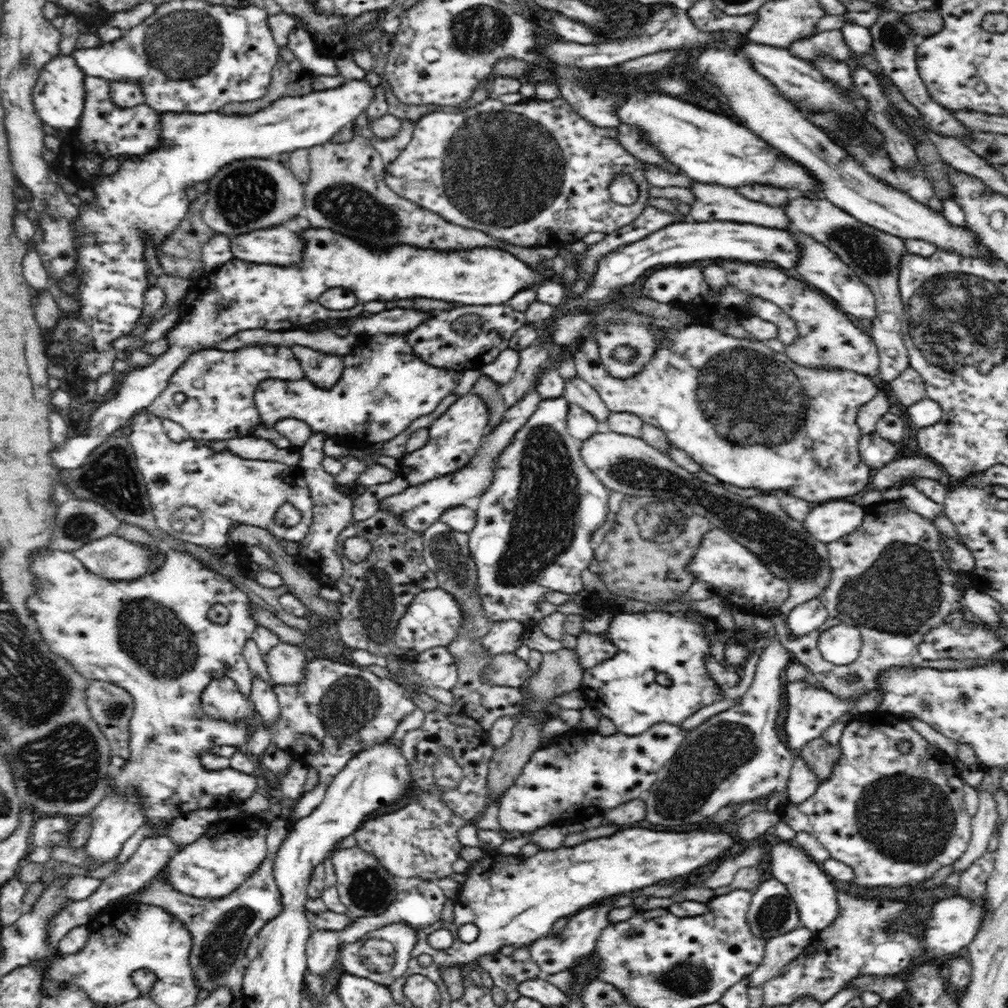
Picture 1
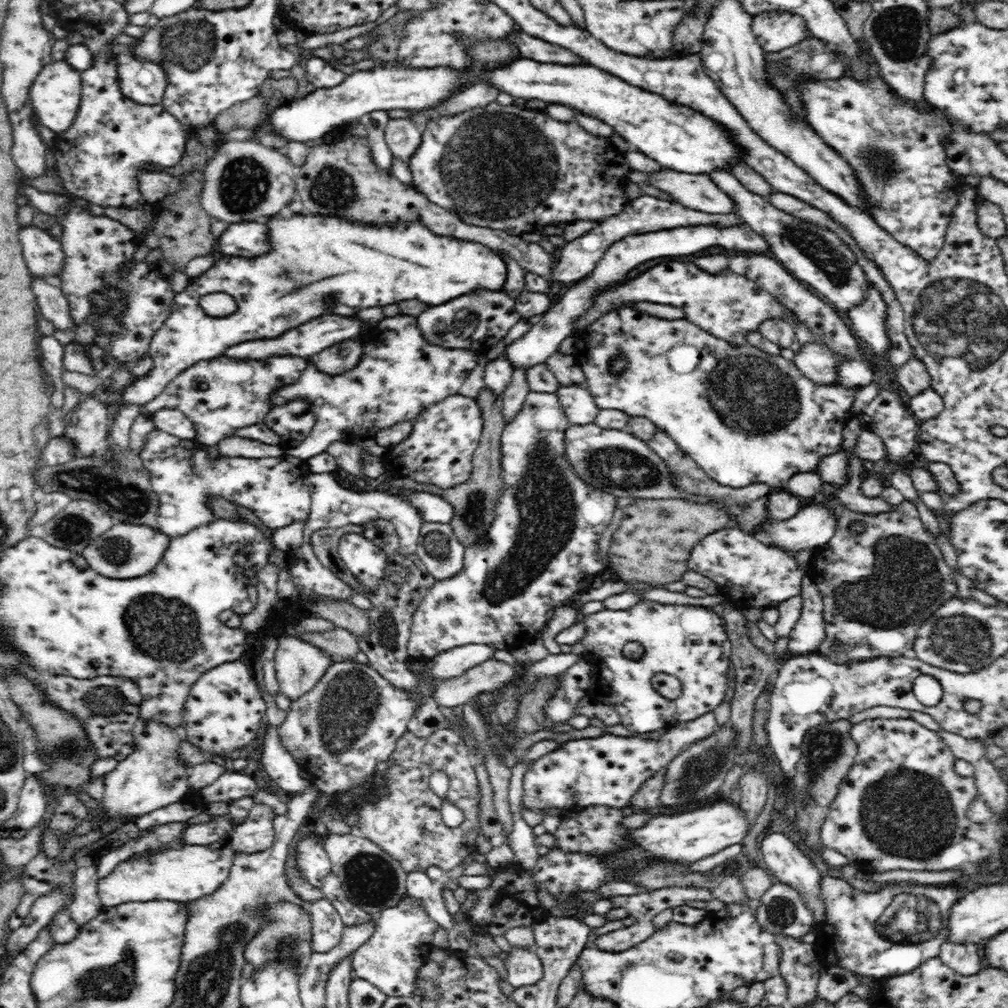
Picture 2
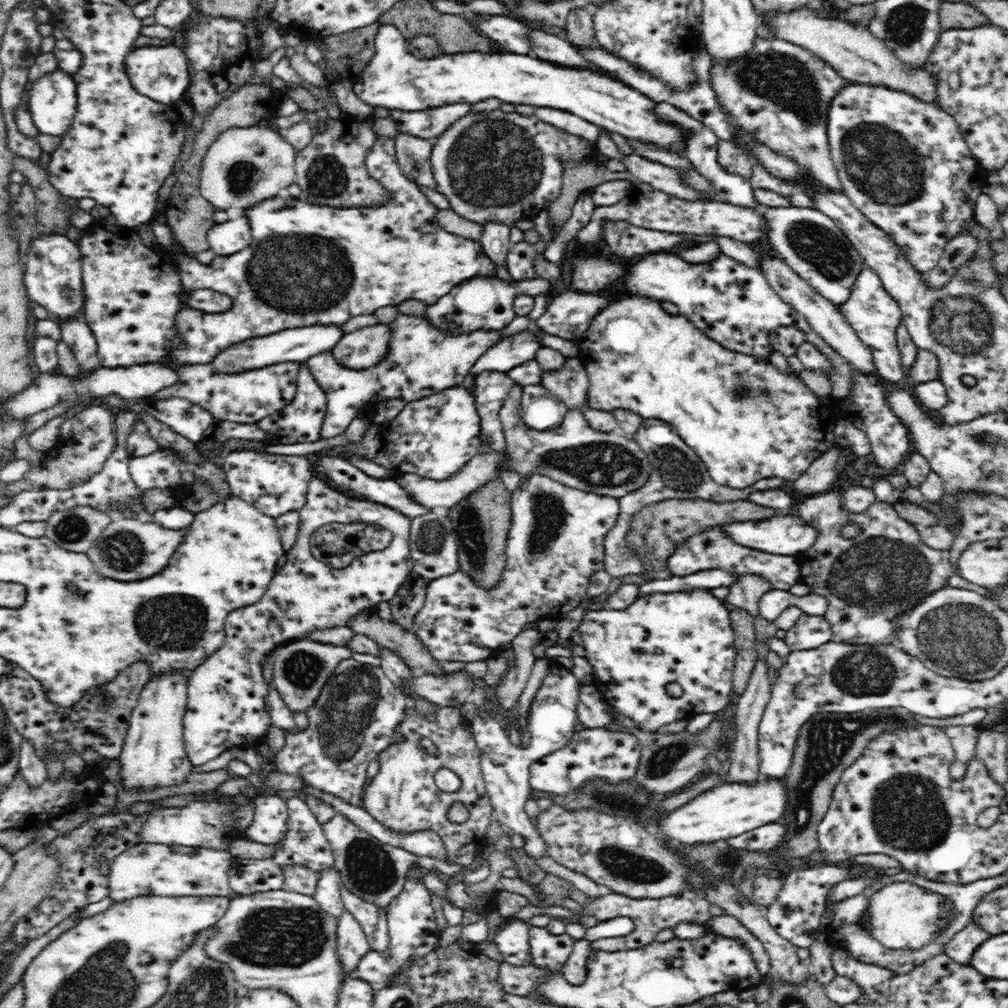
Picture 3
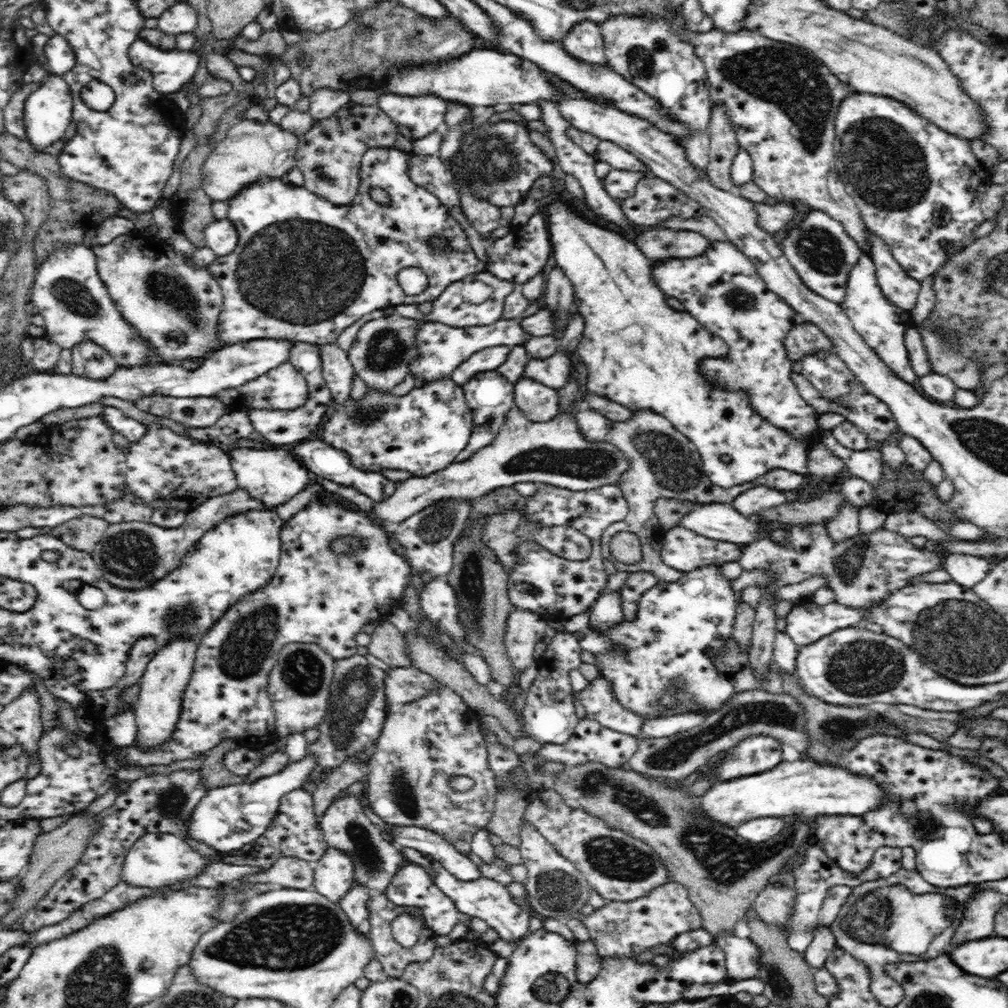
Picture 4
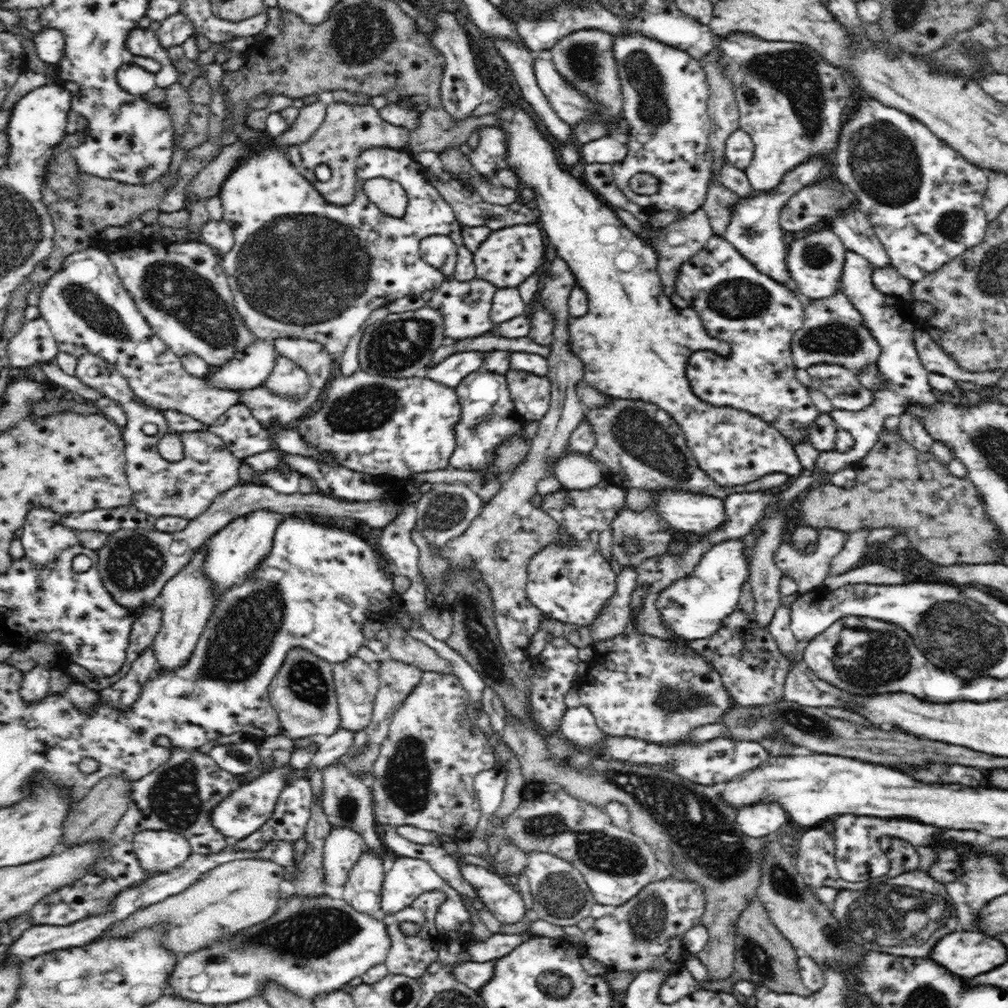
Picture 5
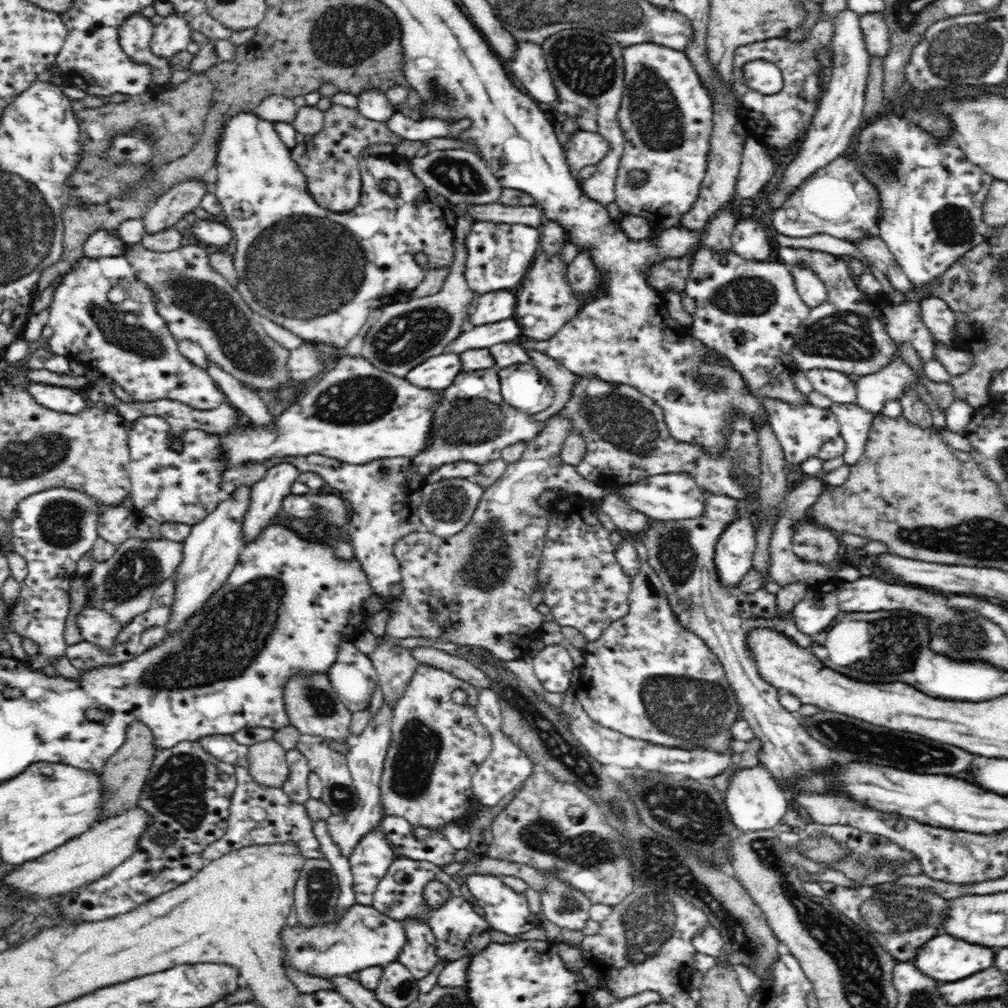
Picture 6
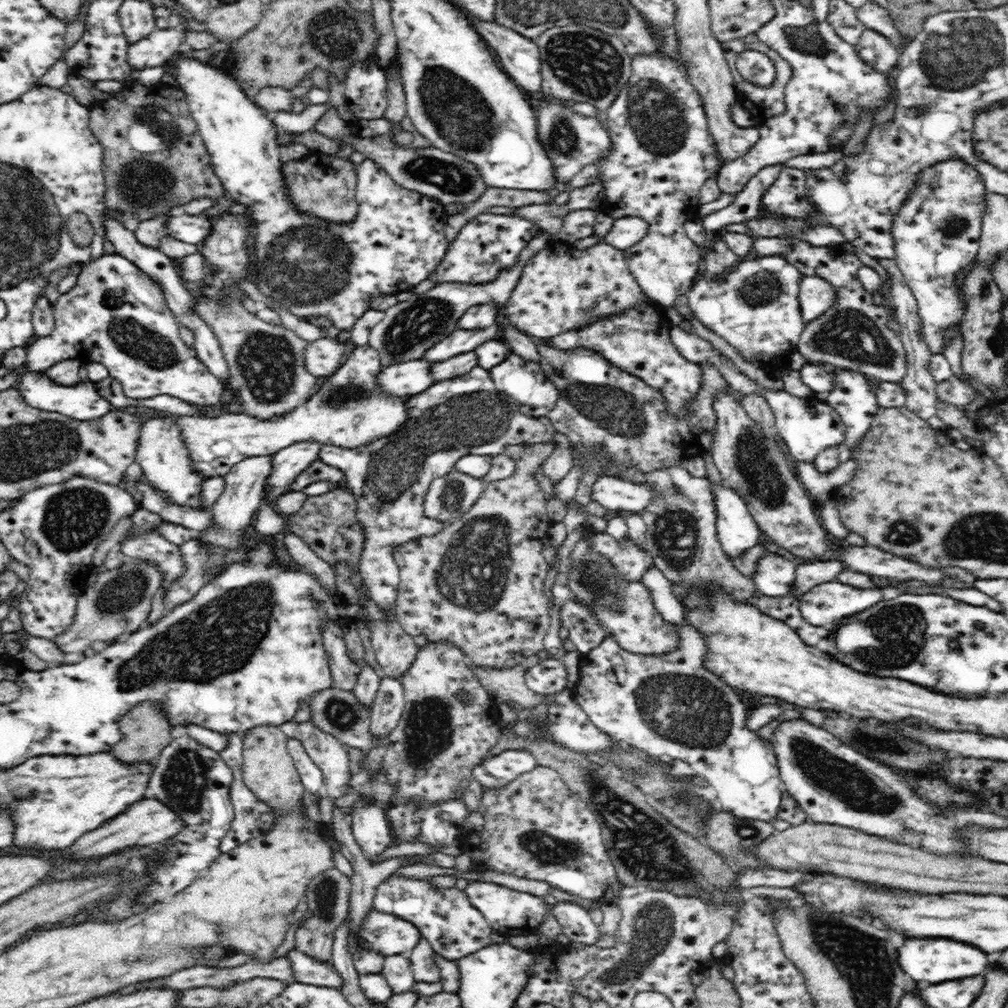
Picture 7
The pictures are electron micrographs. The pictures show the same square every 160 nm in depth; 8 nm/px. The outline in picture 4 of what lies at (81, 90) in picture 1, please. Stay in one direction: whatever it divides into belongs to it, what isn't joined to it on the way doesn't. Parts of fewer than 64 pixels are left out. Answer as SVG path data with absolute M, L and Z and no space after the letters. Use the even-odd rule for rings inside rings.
M50 74L46 82L41 82L40 86L27 97L24 120L29 142L40 152L44 152L46 146L50 146L52 142L64 136L64 132L68 130L70 122L73 121L73 96L62 75Z

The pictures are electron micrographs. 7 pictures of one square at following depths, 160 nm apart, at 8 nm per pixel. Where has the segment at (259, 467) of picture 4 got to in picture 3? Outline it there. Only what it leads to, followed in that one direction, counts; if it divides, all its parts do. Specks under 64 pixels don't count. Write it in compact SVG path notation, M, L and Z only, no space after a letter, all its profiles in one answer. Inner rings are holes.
M236 451L224 454L222 467L228 487L236 497L275 520L286 512L300 512L306 506L307 486L314 478L312 465L309 459L299 455Z

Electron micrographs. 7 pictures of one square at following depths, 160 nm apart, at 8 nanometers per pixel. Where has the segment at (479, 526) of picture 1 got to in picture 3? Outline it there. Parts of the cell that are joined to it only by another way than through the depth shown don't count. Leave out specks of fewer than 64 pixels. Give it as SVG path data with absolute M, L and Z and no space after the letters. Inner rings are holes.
M524 387L520 417L524 425L532 431L558 430L567 412L566 406L545 387ZM534 472L534 474L524 474L520 478L520 486L512 492L509 502L511 507L511 525L508 528L507 540L505 542L506 564L496 584L492 584L490 588L480 586L477 580L474 580L463 570L457 570L454 574L449 574L446 578L431 580L428 583L426 602L420 609L420 612L415 616L412 631L416 635L416 639L424 644L424 647L428 649L428 653L437 661L454 660L454 662L474 662L474 660L489 659L499 654L502 647L511 645L514 642L516 636L527 627L527 624L536 623L545 617L562 617L571 610L574 610L574 608L578 608L586 596L590 576L594 572L598 572L598 570L604 570L605 536L615 525L619 516L619 503L616 499L610 496L600 496L595 493L587 493L576 488L570 488L549 476Z

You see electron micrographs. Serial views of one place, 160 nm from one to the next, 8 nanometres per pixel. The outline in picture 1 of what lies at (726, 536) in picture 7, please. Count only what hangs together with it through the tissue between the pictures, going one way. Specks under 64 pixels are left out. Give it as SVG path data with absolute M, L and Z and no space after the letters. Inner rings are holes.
M666 611L619 613L606 633L618 653L585 669L578 688L583 705L600 711L622 735L638 736L659 722L679 725L702 706L718 700L722 692L704 667L702 658L710 653L704 632L706 627L702 623ZM660 672L670 676L671 684L664 686L656 681Z

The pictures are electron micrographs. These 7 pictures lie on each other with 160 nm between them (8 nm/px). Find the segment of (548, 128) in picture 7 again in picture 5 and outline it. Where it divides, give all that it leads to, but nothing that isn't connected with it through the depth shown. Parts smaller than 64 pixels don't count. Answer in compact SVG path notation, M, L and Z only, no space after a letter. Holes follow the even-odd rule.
M608 134L580 147L583 164L622 164L628 154L626 142Z

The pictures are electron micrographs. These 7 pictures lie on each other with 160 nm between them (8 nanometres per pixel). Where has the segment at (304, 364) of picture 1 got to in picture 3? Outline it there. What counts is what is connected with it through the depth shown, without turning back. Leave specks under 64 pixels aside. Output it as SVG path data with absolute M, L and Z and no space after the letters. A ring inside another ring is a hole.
M378 323L343 334L330 353L343 368L358 370L376 367L388 350L388 338L390 328Z

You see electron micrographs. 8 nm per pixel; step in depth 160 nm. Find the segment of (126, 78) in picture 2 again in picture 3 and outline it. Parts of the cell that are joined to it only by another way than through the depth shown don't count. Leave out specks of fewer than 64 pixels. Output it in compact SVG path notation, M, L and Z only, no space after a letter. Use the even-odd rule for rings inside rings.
M168 44L163 47L142 47L132 49L125 58L124 67L134 90L159 103L171 103L182 99L184 88L188 86L186 55L180 47Z

